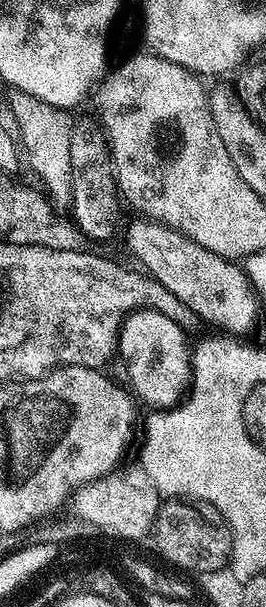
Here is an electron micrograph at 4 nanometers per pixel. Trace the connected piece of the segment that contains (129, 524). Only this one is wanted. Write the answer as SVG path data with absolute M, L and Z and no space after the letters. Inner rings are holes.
M125 462L114 468L111 472L111 478L100 476L91 482L79 485L73 491L72 496L79 496L79 494L83 496L83 518L91 518L92 523L105 524L117 535L141 536L141 532L148 528L149 519L157 517L157 511L161 509L163 497L159 490L155 490L155 482L151 482L145 467L140 462L129 463ZM125 494L129 494L129 498L131 498L131 494L133 494L133 498L137 496L139 502L133 506L123 504L121 500L125 498Z

